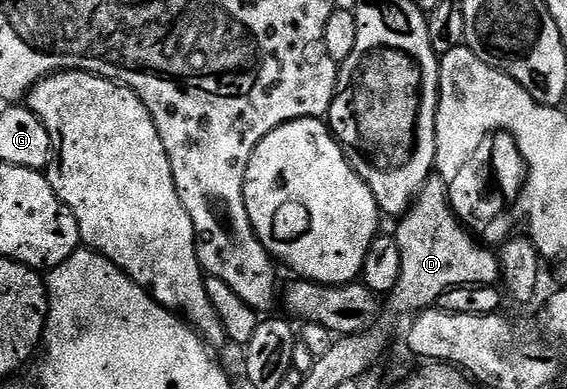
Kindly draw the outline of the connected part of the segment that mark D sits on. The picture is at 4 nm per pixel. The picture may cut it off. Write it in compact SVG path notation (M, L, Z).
M440 177L427 179L417 201L398 222L401 223L397 226L395 244L399 248L401 267L391 299L399 313L413 316L436 307L443 292L460 286L492 286L498 281L501 273L498 255L462 225L449 202L449 186Z

